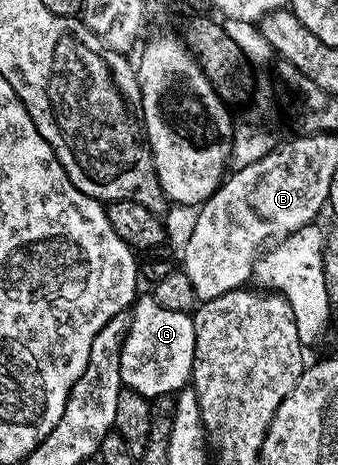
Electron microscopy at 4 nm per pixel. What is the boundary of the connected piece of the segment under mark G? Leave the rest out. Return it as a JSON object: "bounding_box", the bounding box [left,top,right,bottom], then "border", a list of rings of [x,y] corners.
{"bounding_box":[120,296,196,400],"border":[[[152,296],[141,298],[139,297],[133,303],[130,326],[127,329],[127,336],[123,340],[123,348],[120,352],[120,376],[123,387],[140,392],[151,400],[177,395],[179,390],[187,389],[194,373],[196,332],[194,331],[193,317],[185,310],[160,308],[160,304]]]}

